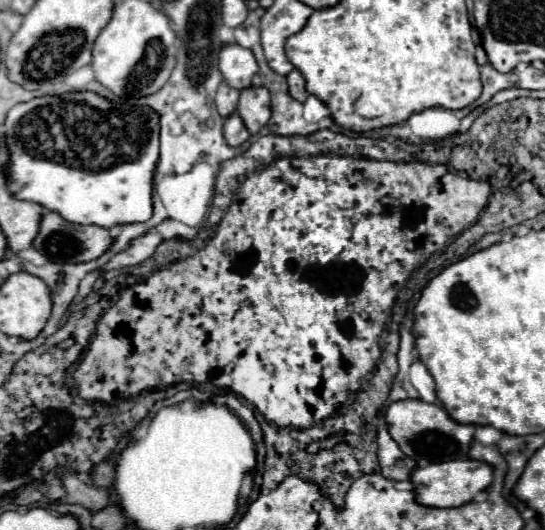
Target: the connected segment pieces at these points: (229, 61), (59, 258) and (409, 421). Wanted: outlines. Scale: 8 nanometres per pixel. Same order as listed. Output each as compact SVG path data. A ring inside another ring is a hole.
M225 45L219 53L219 69L225 77L225 83L233 89L247 89L251 87L253 77L257 75L259 67L249 49L243 49L239 45Z
M47 211L43 215L41 229L39 229L39 235L35 237L33 245L49 261L55 261L55 263L87 263L87 261L93 261L93 259L101 257L113 245L113 241L115 239L109 235L109 229L105 229L105 227L99 227L99 225L73 225L73 223L65 221L59 213Z
M403 399L391 403L385 413L385 423L399 449L419 465L427 465L431 461L437 463L437 461L467 459L467 451L469 445L473 443L475 433L473 425L459 425L447 415L447 411L441 405L425 403L421 399Z

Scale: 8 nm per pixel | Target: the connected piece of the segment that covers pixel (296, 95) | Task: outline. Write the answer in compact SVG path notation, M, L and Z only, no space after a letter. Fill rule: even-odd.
M293 69L293 71L287 75L287 83L289 83L289 95L291 95L295 101L303 103L303 101L307 99L303 75L301 75L297 69Z

